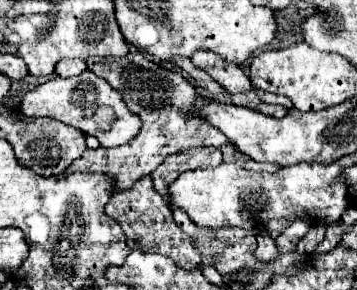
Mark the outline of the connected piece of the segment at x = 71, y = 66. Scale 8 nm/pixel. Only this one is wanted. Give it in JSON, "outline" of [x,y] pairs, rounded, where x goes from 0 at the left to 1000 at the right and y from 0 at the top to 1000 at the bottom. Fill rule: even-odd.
{"outline":[[[174,207],[162,214],[162,234],[151,248],[168,262],[213,262],[213,255],[230,255],[241,234],[246,228],[230,207]]]}

